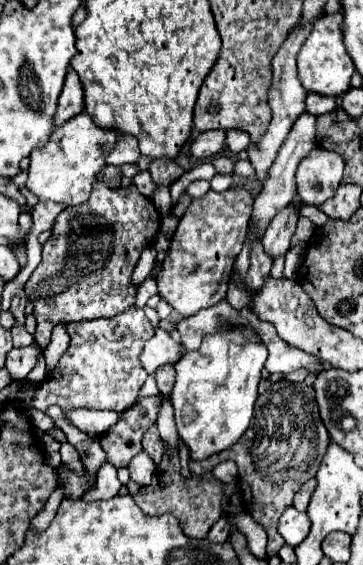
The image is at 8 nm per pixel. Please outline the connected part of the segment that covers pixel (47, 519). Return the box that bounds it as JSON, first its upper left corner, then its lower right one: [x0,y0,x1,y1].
[32,486,64,530]

